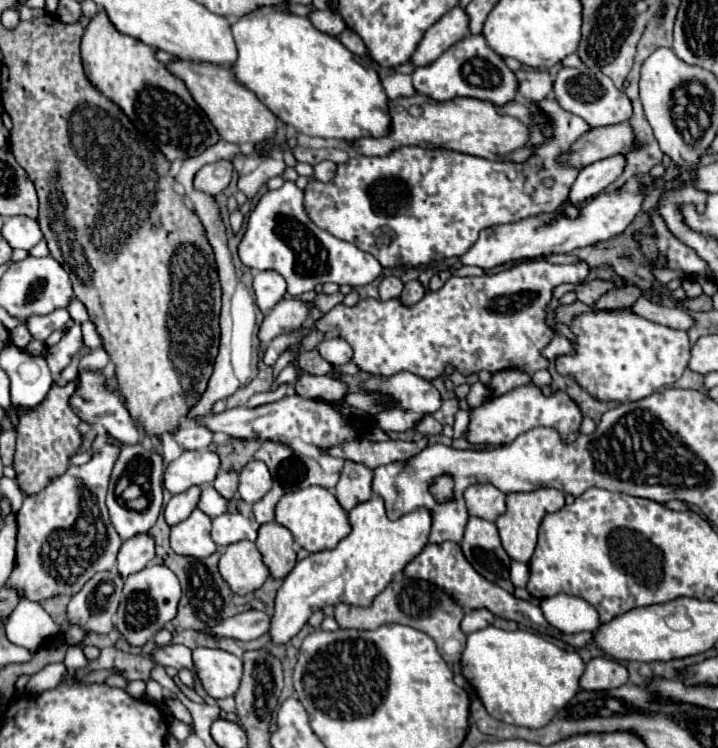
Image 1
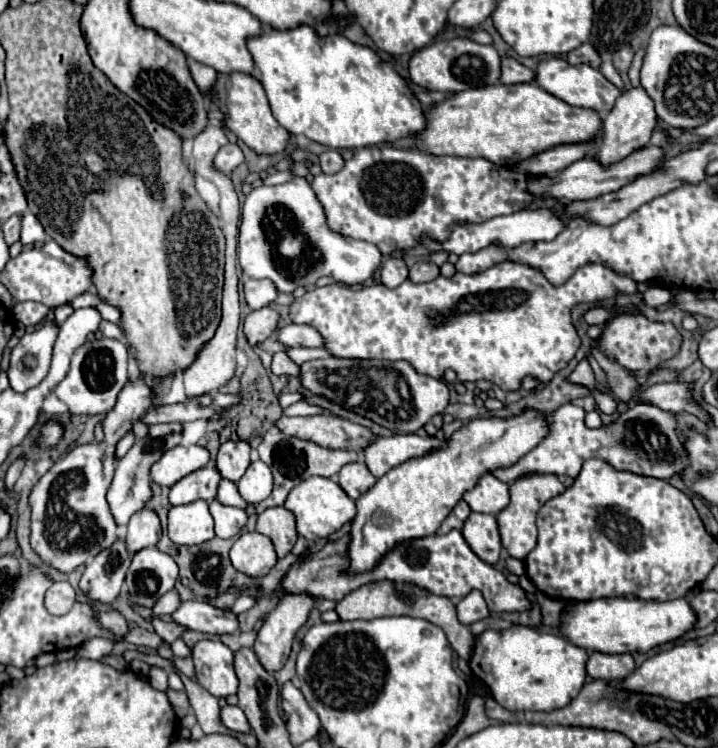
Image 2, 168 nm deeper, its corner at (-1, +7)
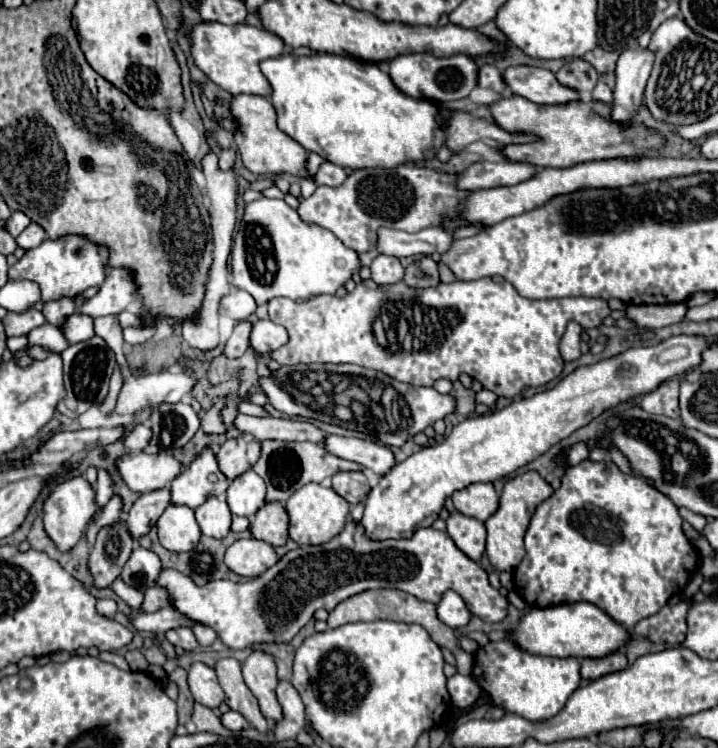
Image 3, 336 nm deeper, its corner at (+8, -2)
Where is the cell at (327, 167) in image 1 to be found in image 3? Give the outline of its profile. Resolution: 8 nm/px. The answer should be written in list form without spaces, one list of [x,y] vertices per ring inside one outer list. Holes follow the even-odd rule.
[[[324,161],[324,163],[320,165],[320,169],[318,169],[318,173],[314,175],[314,181],[316,181],[316,185],[338,187],[338,185],[344,183],[346,177],[348,177],[348,175],[346,175],[346,171],[344,171],[342,167],[338,167],[338,165],[330,163],[330,161]]]

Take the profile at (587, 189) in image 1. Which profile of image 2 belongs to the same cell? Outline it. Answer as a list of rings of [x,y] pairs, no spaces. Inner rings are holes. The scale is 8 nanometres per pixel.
[[[631,88],[629,92],[623,92],[621,98],[615,102],[615,108],[607,114],[603,122],[603,134],[601,134],[601,144],[597,150],[597,162],[603,166],[611,166],[613,162],[621,162],[621,158],[627,158],[633,154],[633,150],[639,150],[645,146],[651,138],[653,128],[657,126],[657,114],[653,110],[653,100],[647,96],[647,92],[639,88]]]

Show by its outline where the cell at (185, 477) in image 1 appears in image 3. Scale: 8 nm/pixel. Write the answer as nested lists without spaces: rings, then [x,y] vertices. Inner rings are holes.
[[[126,453],[118,457],[116,467],[120,471],[122,481],[130,491],[148,493],[154,489],[168,487],[170,481],[180,473],[180,463],[168,453]]]

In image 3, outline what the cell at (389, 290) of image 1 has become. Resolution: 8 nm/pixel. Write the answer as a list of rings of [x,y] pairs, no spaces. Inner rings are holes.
[[[376,255],[372,265],[372,279],[380,285],[386,283],[398,283],[404,277],[404,267],[400,265],[400,261],[396,257],[388,257],[388,255]]]

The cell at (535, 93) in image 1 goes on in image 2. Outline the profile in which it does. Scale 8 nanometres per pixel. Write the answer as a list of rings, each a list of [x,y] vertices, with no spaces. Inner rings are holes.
[[[503,58],[501,60],[501,82],[503,84],[523,84],[533,82],[535,72],[523,64],[519,64],[515,58]]]

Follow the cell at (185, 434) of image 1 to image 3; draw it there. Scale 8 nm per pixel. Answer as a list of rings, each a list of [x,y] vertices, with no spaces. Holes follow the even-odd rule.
[[[134,425],[126,435],[124,435],[124,447],[126,451],[144,451],[148,445],[152,431],[146,425]]]

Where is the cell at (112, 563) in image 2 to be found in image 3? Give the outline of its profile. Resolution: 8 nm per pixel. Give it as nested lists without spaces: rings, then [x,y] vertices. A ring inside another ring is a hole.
[[[126,521],[114,523],[98,531],[96,543],[90,553],[90,571],[94,575],[96,587],[108,587],[120,575],[124,563],[134,549],[134,537],[128,531]]]

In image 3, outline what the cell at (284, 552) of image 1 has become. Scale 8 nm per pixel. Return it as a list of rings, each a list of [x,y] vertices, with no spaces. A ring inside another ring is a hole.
[[[266,503],[256,513],[256,521],[250,525],[250,531],[256,539],[280,547],[288,539],[288,513],[282,503]]]

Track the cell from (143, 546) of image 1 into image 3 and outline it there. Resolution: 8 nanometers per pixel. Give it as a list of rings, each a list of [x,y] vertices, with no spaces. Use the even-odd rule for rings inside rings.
[[[166,487],[142,493],[132,505],[128,519],[126,519],[132,535],[136,539],[146,535],[156,525],[158,517],[166,511],[168,505],[170,505],[170,491]]]

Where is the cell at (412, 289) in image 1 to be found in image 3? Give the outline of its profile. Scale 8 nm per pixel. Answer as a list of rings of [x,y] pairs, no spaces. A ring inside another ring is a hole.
[[[426,255],[426,257],[420,257],[416,261],[412,261],[408,267],[406,267],[406,273],[404,273],[404,283],[410,285],[410,287],[436,287],[440,283],[440,273],[438,273],[438,263]]]

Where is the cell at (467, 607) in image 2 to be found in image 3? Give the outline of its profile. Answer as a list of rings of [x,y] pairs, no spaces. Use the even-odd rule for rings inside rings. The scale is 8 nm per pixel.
[[[446,591],[440,599],[440,603],[436,605],[436,613],[438,619],[442,623],[446,623],[448,627],[456,629],[456,627],[464,627],[470,621],[470,611],[464,605],[462,597],[456,595],[454,591]]]

